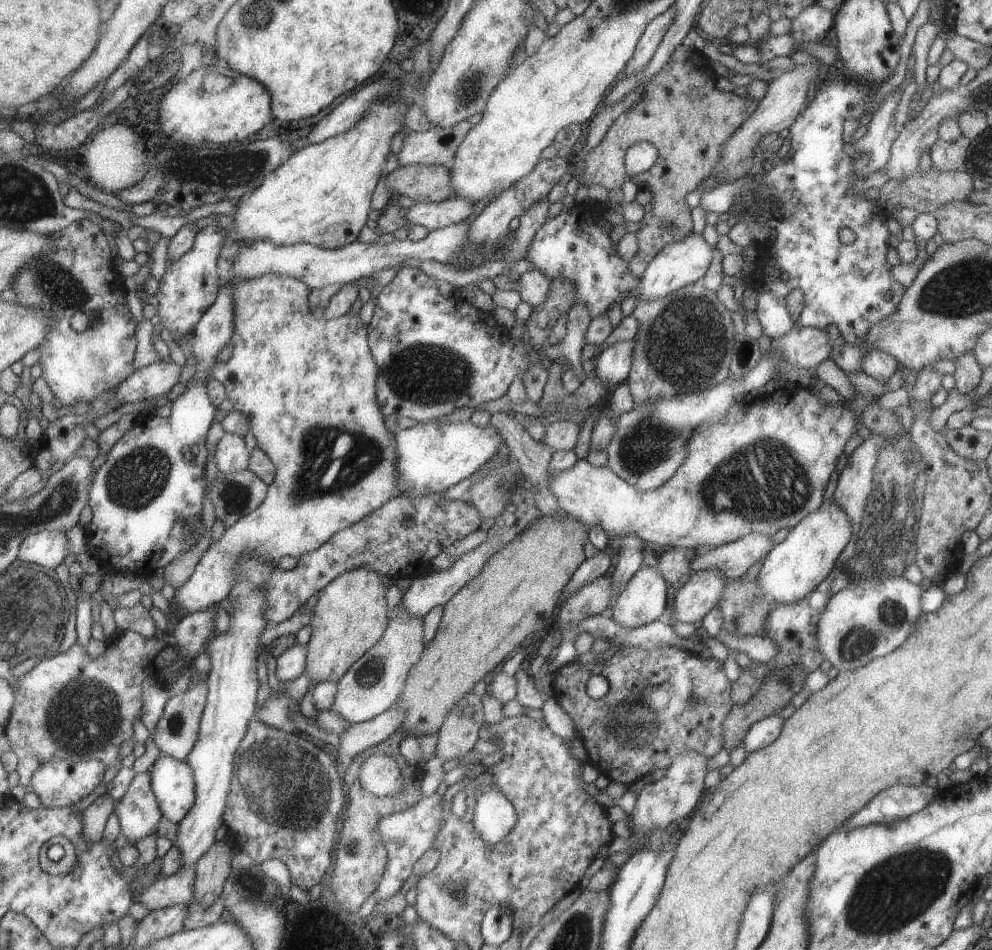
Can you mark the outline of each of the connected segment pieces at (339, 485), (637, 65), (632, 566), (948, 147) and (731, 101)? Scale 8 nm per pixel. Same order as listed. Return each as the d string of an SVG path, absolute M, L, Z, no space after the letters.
M272 273L263 274L260 277L251 279L233 279L230 284L232 308L233 308L233 335L229 340L233 349L231 357L225 364L215 364L209 379L216 379L223 387L226 398L231 401L233 409L241 412L247 418L249 432L253 434L257 443L256 448L261 450L275 468L273 482L268 485L266 496L263 502L252 512L244 515L238 522L225 529L225 533L203 552L199 562L187 582L174 590L174 596L169 603L170 607L177 612L177 619L203 611L213 607L222 599L227 598L236 580L234 567L240 557L254 557L267 565L276 566L284 556L299 559L304 553L315 551L322 546L335 532L341 531L347 526L364 518L368 513L376 510L390 499L399 496L400 489L394 480L394 459L396 458L394 436L385 428L384 417L381 415L380 407L375 397L375 382L377 377L377 366L373 361L368 346L368 331L357 315L349 312L344 316L326 320L325 318L314 318L309 312L308 298L311 290L303 282L294 277L275 275Z
M673 4L668 10L655 16L655 18L645 26L641 37L636 43L633 55L624 67L622 75L633 75L635 72L641 71L642 68L645 67L645 64L649 62L651 56L655 53L661 38L664 38L665 32L671 25L675 14L676 9Z
M631 534L619 540L618 558L610 578L610 584L617 588L617 593L626 587L630 577L644 564L641 552L643 542L640 539Z
M962 136L955 142L938 140L928 151L932 166L941 172L958 171L966 162L966 147L969 140Z
M679 44L671 54L671 59L666 66L657 72L645 85L642 86L640 98L629 108L619 114L611 127L606 131L603 139L592 149L581 157L585 163L585 170L577 175L580 185L589 187L600 185L606 191L621 189L626 179L624 168L625 152L639 142L647 142L655 146L658 156L657 161L649 170L632 180L638 190L646 189L652 195L653 209L645 214L637 230L636 237L638 248L635 255L627 263L629 273L637 279L641 279L647 264L669 244L683 241L689 234L692 234L692 221L690 209L685 201L685 195L697 189L704 180L711 180L714 169L720 160L720 151L724 143L737 131L742 123L751 117L757 109L758 102L749 97L740 98L730 88L720 90L717 86L722 82L714 70L712 62L701 51L684 47Z

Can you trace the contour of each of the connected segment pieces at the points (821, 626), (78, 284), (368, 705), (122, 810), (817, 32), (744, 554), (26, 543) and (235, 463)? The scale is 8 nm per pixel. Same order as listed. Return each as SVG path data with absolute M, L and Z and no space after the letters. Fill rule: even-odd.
M901 576L851 580L844 590L828 599L824 612L818 617L816 640L822 658L840 672L851 672L859 666L865 666L873 658L889 654L911 634L913 624L921 614L921 592L919 585L909 583Z
M80 219L67 227L54 231L50 238L52 246L42 255L36 255L14 275L9 289L15 291L15 302L25 309L40 309L48 315L48 330L39 348L41 377L61 405L71 407L78 403L89 402L100 393L117 387L134 370L132 361L137 340L135 340L136 324L128 311L124 300L123 278L114 268L111 258L112 244L102 230L88 219ZM75 312L81 312L90 317L87 328L83 332L75 332L70 320Z
M397 605L389 609L387 619L383 635L369 651L349 666L336 683L334 700L329 710L349 725L372 720L393 707L403 691L408 671L421 657L424 648L422 618L409 615L401 605Z
M149 770L135 772L127 791L115 804L113 812L117 815L120 832L127 840L127 844L128 840L129 842L133 840L134 844L137 843L139 840L144 838L146 835L153 833L158 828L162 813L160 812L151 788Z
M809 6L791 20L789 35L797 43L818 43L832 30L833 18L834 16L821 9L821 6Z
M747 533L734 542L698 550L694 558L689 559L690 574L706 569L716 569L729 579L737 579L773 549L771 536Z
M42 531L28 535L18 547L16 559L27 565L54 569L68 555L63 531Z
M225 433L217 442L215 462L219 473L227 475L248 469L249 458L250 452L241 436Z

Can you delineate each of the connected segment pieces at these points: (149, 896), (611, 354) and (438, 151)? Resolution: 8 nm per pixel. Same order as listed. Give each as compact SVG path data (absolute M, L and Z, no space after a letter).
M181 866L175 874L149 884L140 890L132 900L144 904L149 910L164 909L171 906L188 906L192 898L194 868Z
M618 341L607 346L595 358L594 374L602 383L609 385L619 384L627 379L632 364L631 341Z
M457 122L450 128L430 127L425 131L409 131L396 156L399 166L426 165L449 168L456 149L472 125Z

